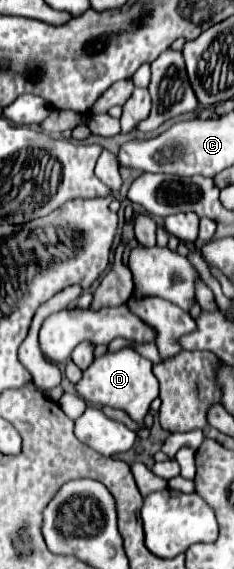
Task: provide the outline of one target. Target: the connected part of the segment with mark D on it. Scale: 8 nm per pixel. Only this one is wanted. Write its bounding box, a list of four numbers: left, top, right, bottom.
[76,348,158,422]

